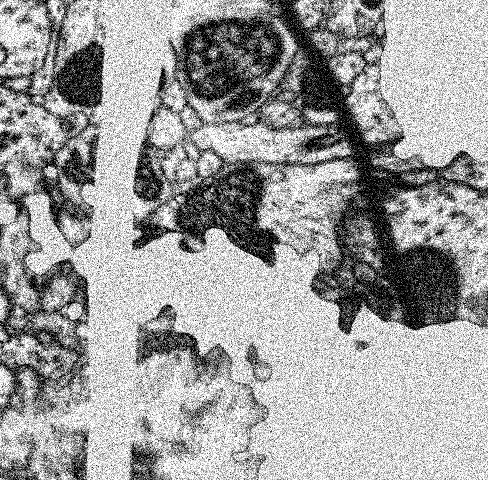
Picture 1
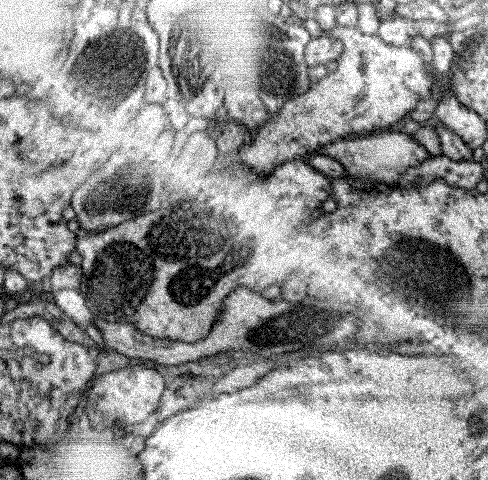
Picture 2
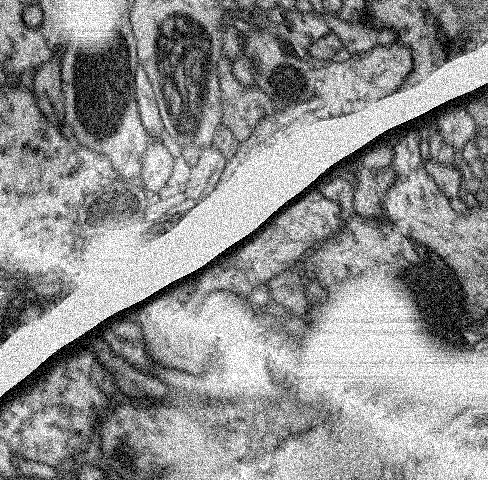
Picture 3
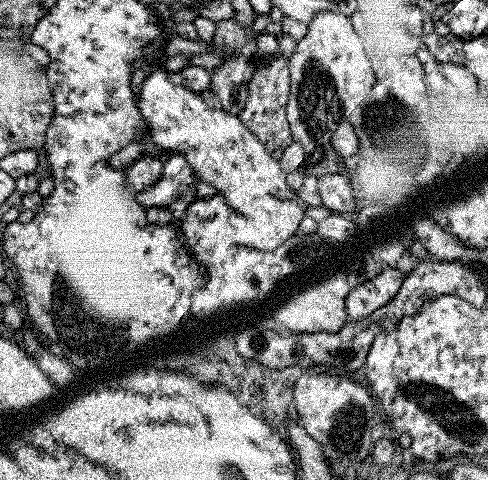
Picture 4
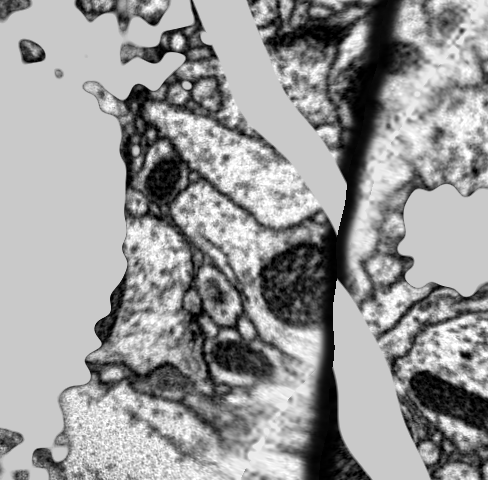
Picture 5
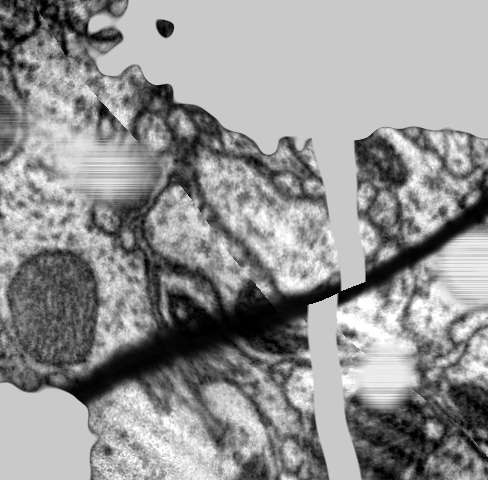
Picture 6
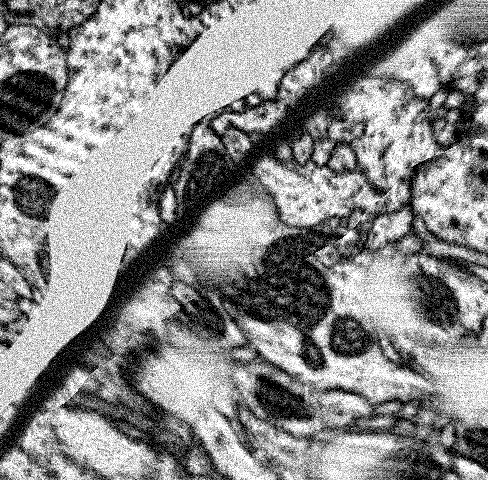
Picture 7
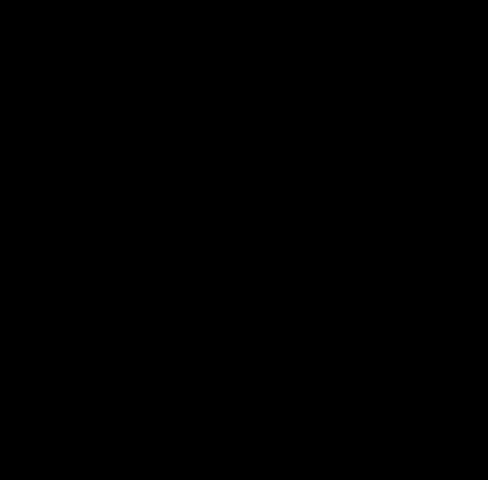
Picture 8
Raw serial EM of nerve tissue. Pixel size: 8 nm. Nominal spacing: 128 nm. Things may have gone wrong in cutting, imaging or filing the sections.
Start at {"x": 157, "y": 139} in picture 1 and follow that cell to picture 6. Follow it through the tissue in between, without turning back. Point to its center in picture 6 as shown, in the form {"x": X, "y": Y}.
{"x": 383, "y": 210}

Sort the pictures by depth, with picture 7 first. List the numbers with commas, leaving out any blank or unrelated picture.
7, 6, 5, 4, 3, 2, 1

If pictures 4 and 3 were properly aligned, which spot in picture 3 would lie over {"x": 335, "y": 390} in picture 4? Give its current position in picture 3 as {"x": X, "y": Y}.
{"x": 153, "y": 435}

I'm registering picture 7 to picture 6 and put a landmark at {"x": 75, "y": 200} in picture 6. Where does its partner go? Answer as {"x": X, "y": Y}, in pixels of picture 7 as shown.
{"x": 141, "y": 214}

